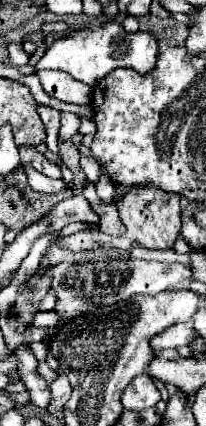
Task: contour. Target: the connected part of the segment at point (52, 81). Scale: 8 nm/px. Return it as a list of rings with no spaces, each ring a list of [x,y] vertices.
[[[38,70],[36,74],[48,96],[64,102],[74,102],[74,104],[82,104],[82,102],[90,104],[92,88],[70,78],[70,74],[62,70]]]

